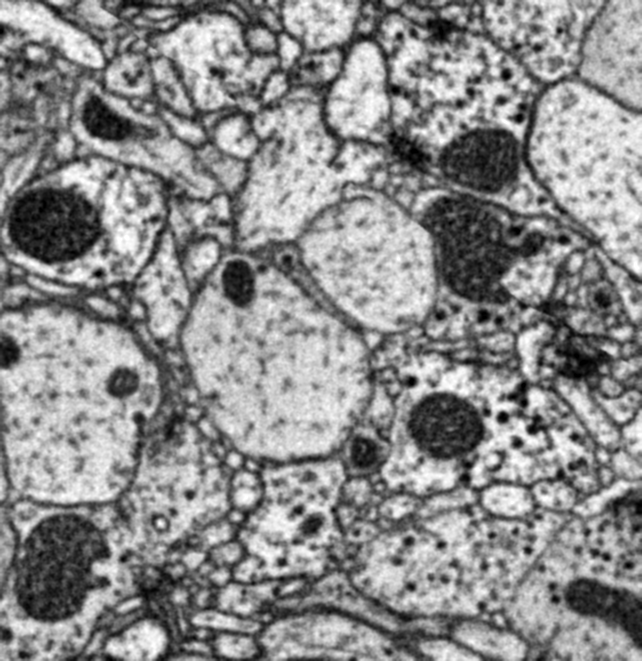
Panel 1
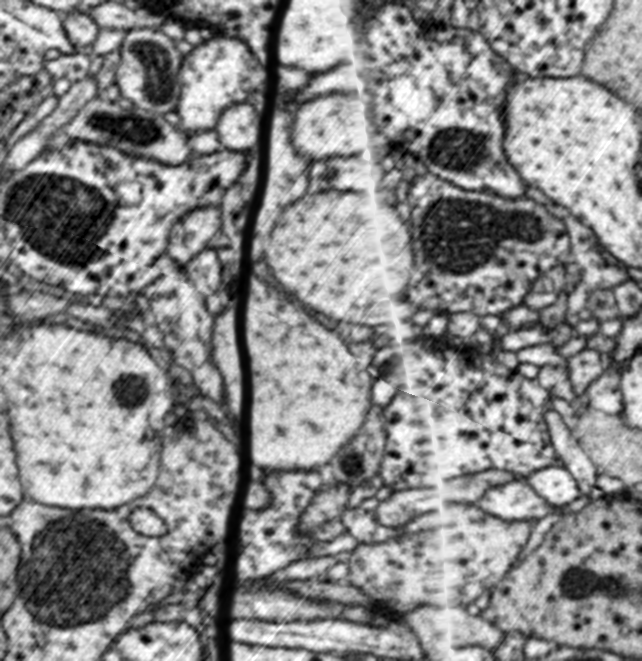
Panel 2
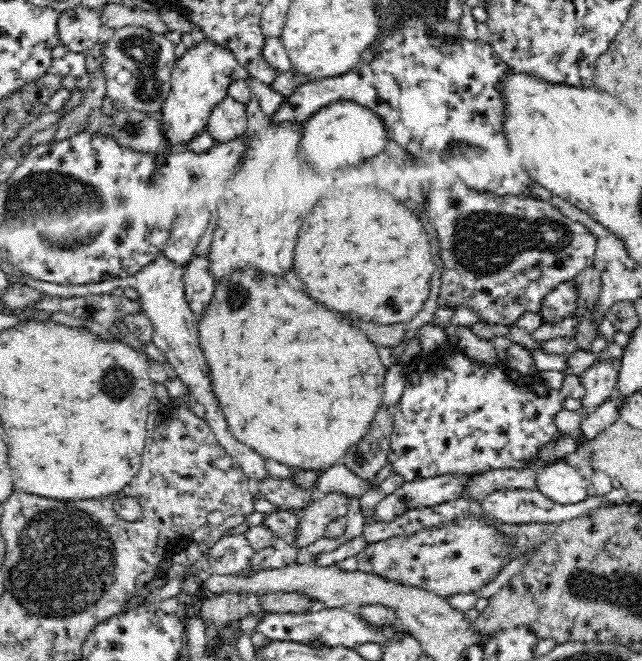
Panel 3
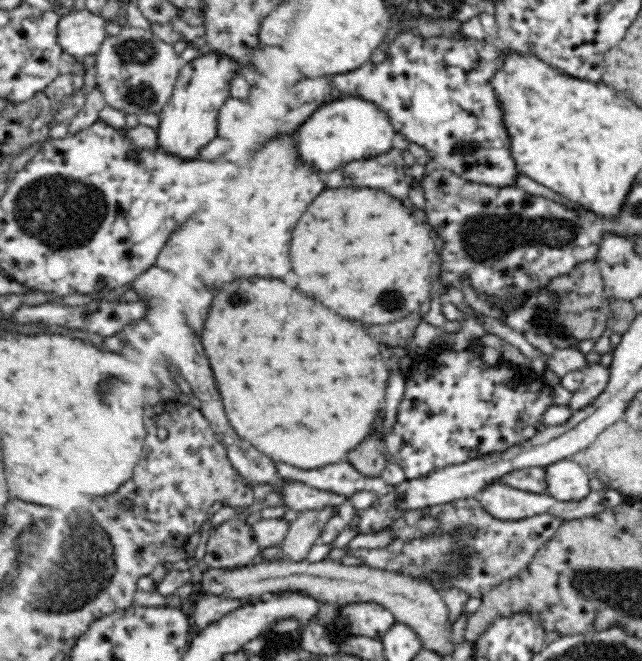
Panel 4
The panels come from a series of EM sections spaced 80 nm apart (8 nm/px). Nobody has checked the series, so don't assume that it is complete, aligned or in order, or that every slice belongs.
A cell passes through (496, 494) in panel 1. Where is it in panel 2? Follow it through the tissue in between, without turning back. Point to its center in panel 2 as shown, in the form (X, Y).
(516, 501)

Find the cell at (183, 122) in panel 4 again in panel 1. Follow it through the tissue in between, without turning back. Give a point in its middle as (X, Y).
(207, 53)

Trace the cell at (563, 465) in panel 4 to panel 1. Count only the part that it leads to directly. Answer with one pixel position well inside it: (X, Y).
(554, 495)

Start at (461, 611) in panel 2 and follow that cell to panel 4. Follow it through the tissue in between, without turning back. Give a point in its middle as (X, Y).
(416, 605)

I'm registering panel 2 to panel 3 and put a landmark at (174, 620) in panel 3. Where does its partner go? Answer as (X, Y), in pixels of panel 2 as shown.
(201, 632)

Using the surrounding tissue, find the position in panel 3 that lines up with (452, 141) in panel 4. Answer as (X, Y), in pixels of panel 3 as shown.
(446, 148)

